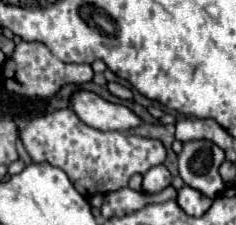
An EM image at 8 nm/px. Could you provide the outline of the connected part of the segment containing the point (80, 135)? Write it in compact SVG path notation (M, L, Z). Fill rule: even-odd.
M55 110L31 118L19 130L19 138L33 162L37 162L37 164L47 162L51 166L61 168L83 198L91 198L95 194L107 194L111 190L125 188L133 174L145 174L151 166L157 166L165 160L165 148L159 140L141 138L141 136L133 136L127 132L101 132L101 130L89 128L87 124L83 124L79 120L79 116L73 110Z

